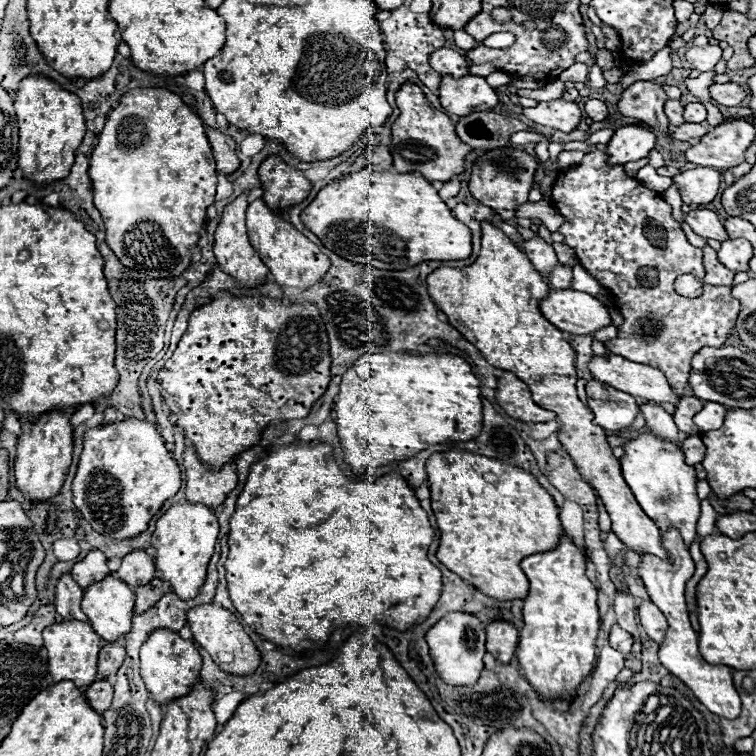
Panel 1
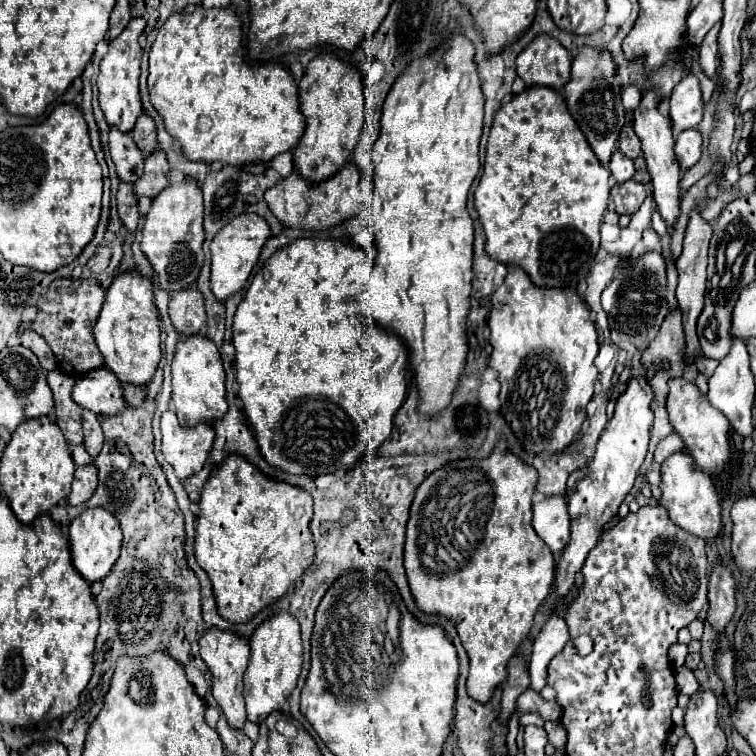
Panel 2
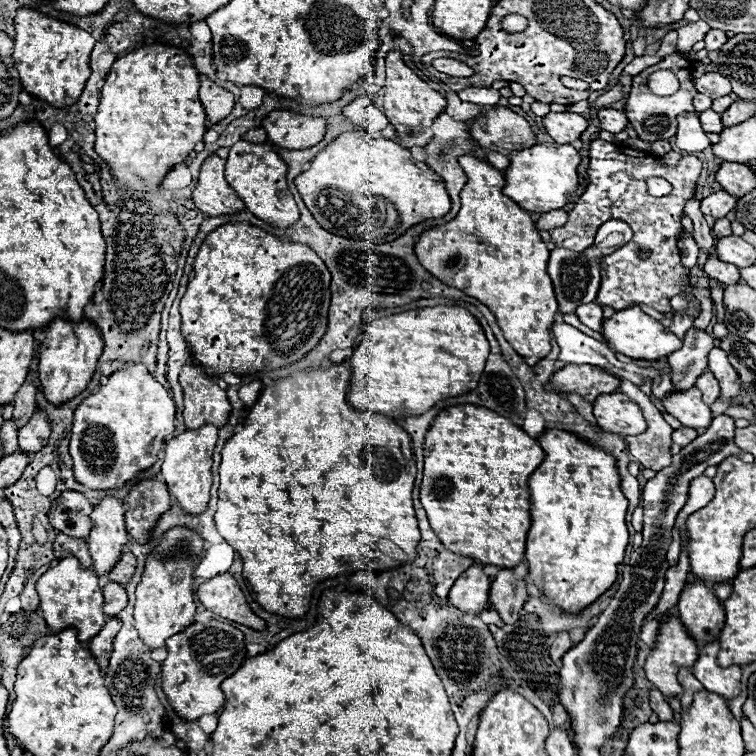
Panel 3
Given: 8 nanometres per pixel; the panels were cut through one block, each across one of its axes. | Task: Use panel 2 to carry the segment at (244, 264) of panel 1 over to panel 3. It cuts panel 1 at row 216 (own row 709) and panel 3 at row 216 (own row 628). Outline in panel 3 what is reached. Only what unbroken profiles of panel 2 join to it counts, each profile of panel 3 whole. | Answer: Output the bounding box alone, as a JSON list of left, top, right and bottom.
[192,156,246,218]

